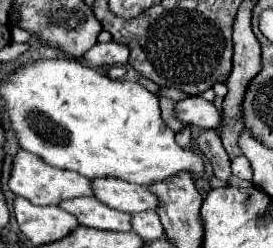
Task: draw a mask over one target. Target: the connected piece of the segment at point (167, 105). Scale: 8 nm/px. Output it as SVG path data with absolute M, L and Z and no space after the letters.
M159 97L159 105L161 105L163 121L165 121L173 131L179 131L179 129L183 127L183 123L175 117L175 101L171 101L169 97Z

